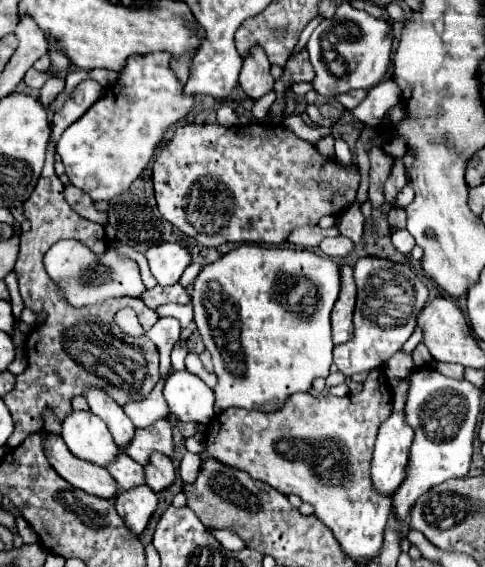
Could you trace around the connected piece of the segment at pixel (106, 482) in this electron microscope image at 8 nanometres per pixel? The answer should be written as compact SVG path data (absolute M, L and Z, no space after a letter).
M46 431L42 433L44 433L44 453L62 479L102 499L112 499L120 491L120 487L106 469L100 469L90 461L80 461L80 457L72 457L64 441L60 441L60 435Z

